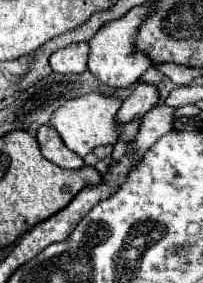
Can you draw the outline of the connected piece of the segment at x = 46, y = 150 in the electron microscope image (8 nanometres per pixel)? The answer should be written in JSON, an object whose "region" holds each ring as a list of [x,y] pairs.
{"region":[[[47,124],[37,130],[37,140],[39,140],[39,148],[41,148],[43,156],[47,160],[59,164],[61,168],[77,170],[83,166],[83,158],[79,158],[75,152],[71,152],[63,144],[63,140],[57,136],[57,132],[53,128],[49,128]]]}

